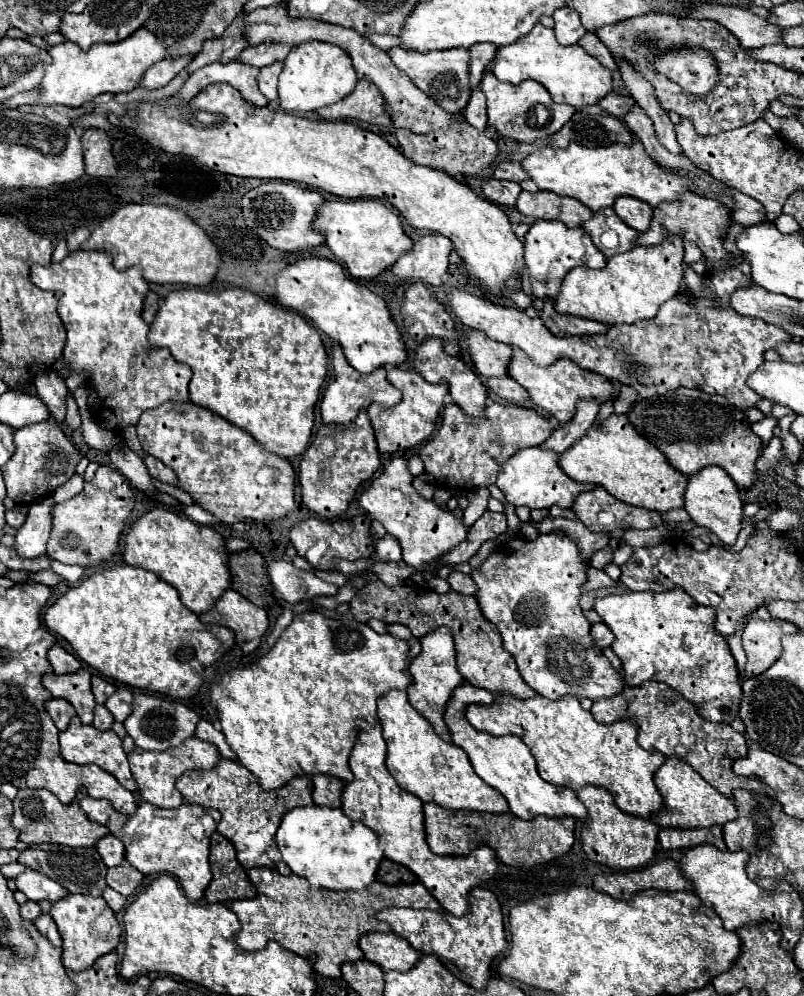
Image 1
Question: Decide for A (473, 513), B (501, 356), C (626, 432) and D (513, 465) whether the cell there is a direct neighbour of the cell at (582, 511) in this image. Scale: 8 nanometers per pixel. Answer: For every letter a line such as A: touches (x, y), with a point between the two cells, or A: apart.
A: apart
B: apart
C: touches (627, 503)
D: touches (581, 493)

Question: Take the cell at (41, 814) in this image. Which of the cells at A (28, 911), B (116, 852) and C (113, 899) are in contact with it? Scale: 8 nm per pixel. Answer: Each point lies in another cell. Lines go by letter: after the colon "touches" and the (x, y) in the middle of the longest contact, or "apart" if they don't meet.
A: apart
B: touches (100, 838)
C: apart

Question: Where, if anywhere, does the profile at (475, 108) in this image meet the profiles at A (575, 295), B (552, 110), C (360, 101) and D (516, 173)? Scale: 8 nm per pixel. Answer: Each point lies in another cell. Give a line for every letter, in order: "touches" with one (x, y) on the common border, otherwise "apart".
A: apart
B: touches (485, 102)
C: apart
D: apart

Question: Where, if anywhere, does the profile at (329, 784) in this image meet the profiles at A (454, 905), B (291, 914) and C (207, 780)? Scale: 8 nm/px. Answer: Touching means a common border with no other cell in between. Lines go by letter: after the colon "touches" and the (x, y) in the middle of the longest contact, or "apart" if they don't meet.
A: touches (341, 795)
B: apart
C: touches (312, 790)

